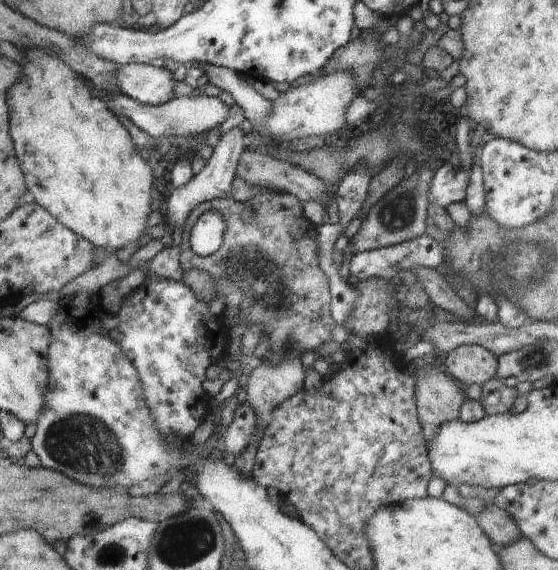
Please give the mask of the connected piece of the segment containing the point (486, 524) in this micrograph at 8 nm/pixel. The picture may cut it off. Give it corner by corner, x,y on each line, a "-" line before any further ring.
486,506
476,517
484,533
488,534
499,548
511,545
523,536
512,515
500,507

